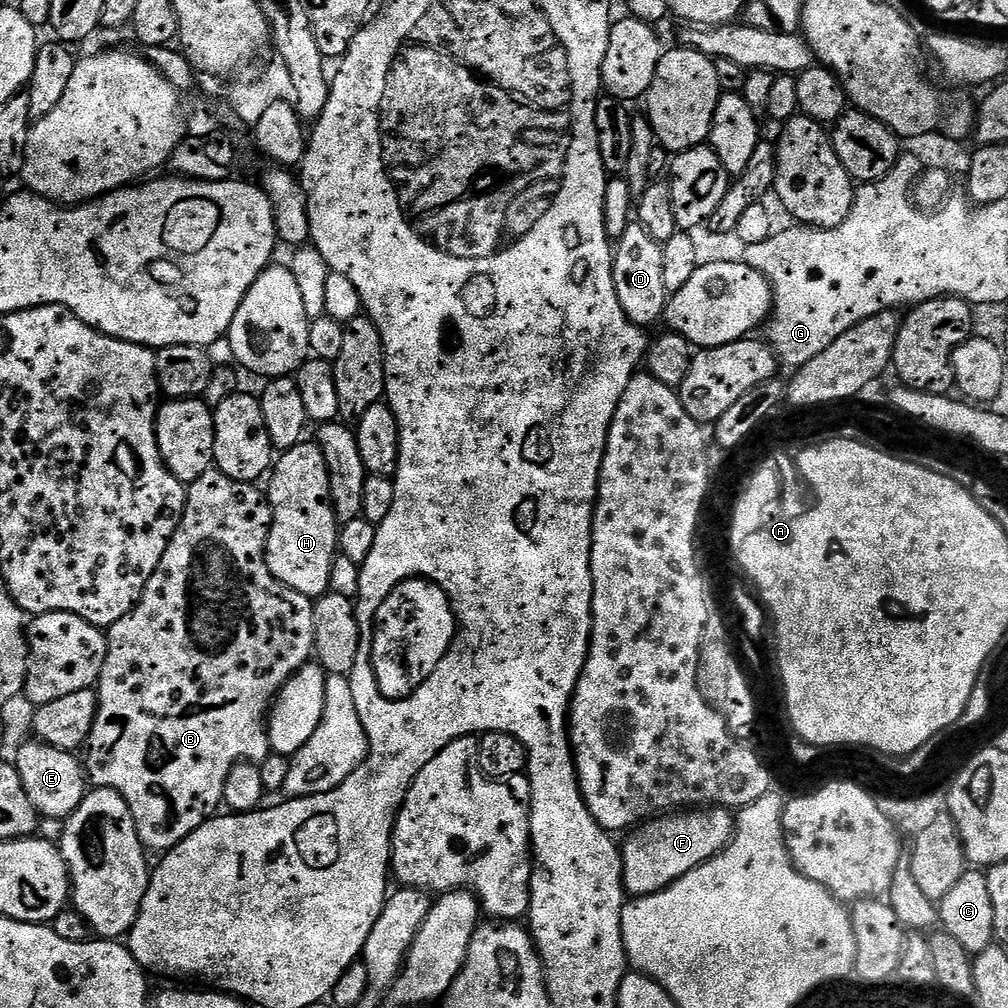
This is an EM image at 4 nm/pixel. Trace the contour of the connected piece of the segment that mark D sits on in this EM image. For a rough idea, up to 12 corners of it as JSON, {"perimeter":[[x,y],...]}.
{"perimeter":[[638,222],[614,244],[614,290],[640,330],[665,319],[659,244]]}

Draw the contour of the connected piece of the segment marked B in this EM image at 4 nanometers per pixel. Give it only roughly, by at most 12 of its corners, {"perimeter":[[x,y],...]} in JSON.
{"perimeter":[[218,470],[106,632],[86,776],[167,852],[314,656]]}

